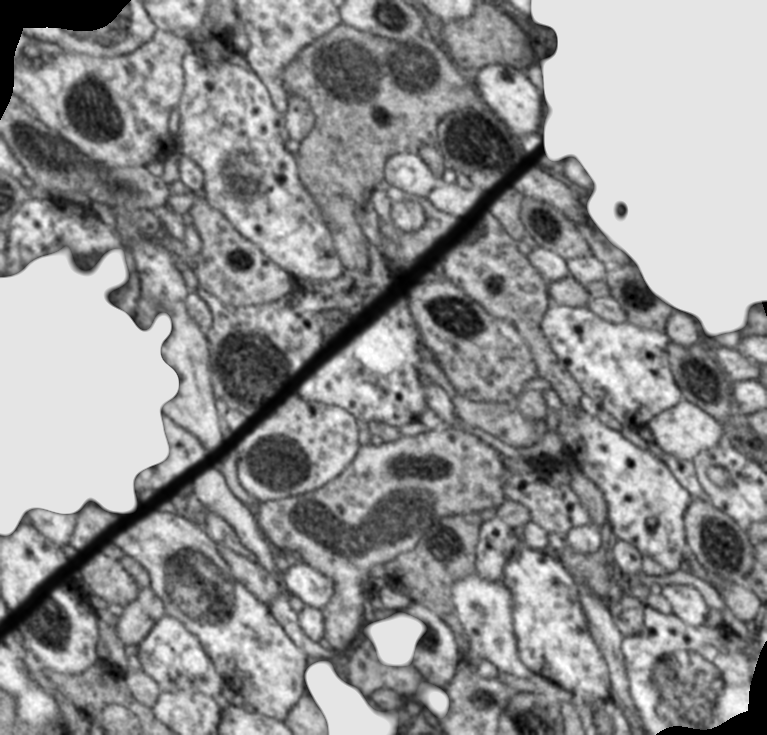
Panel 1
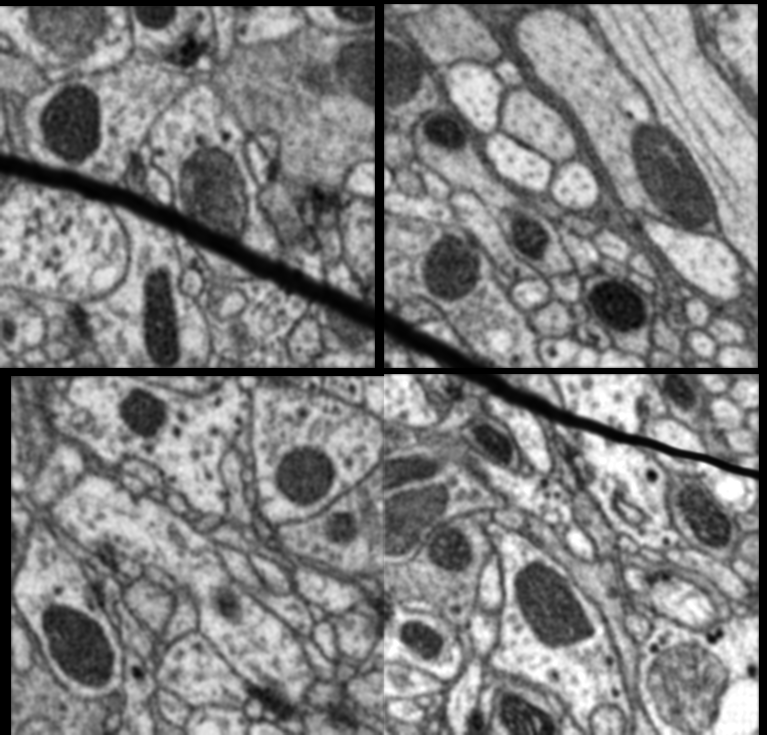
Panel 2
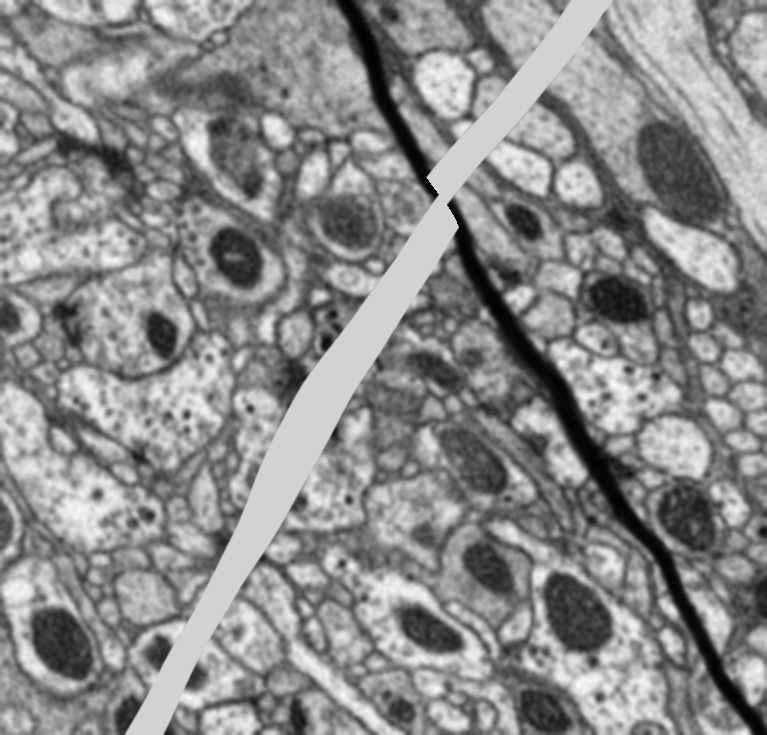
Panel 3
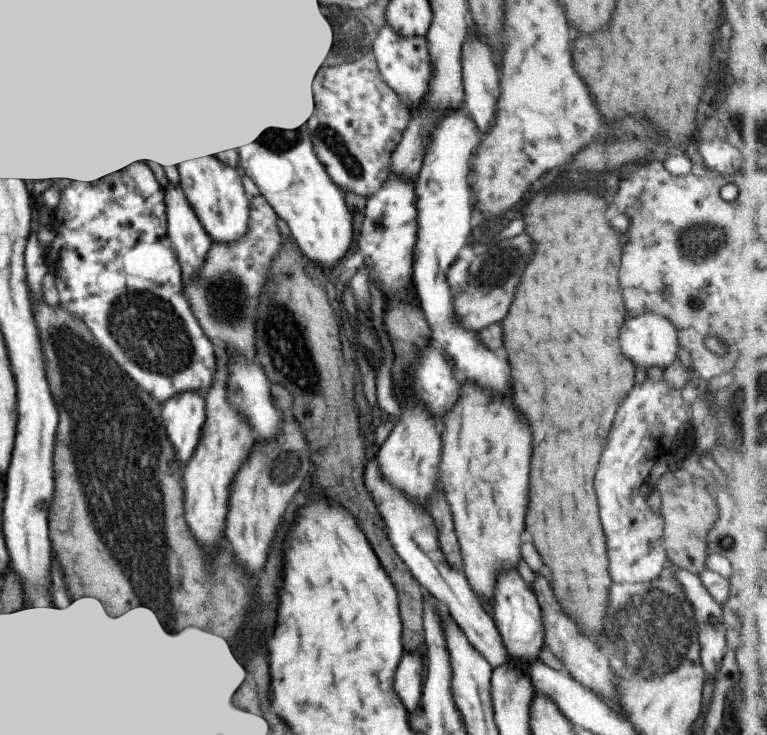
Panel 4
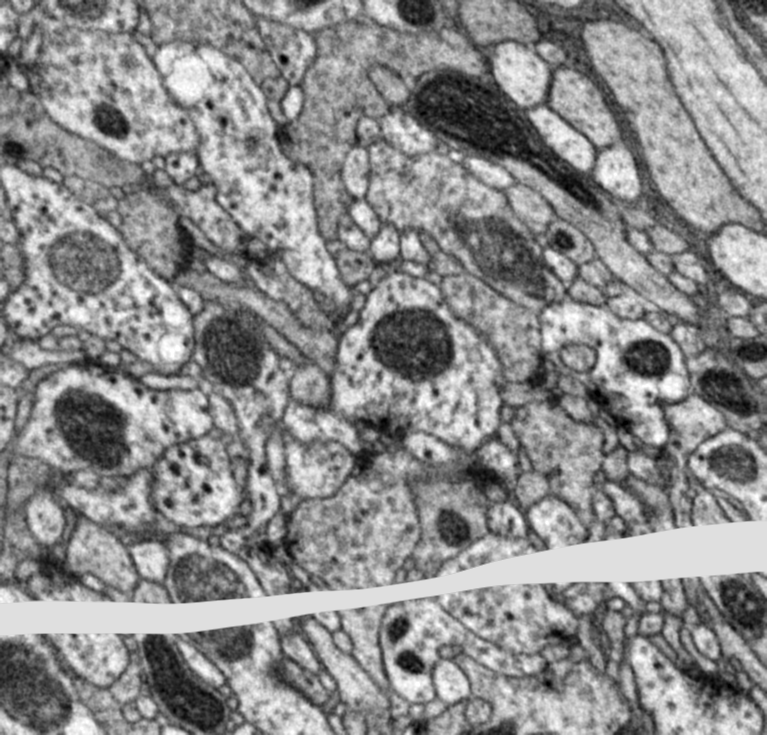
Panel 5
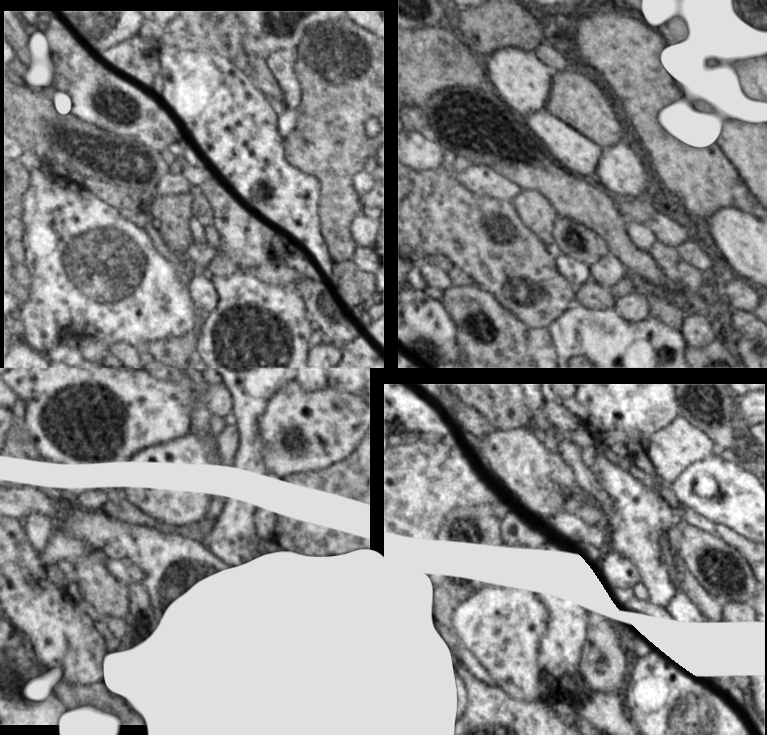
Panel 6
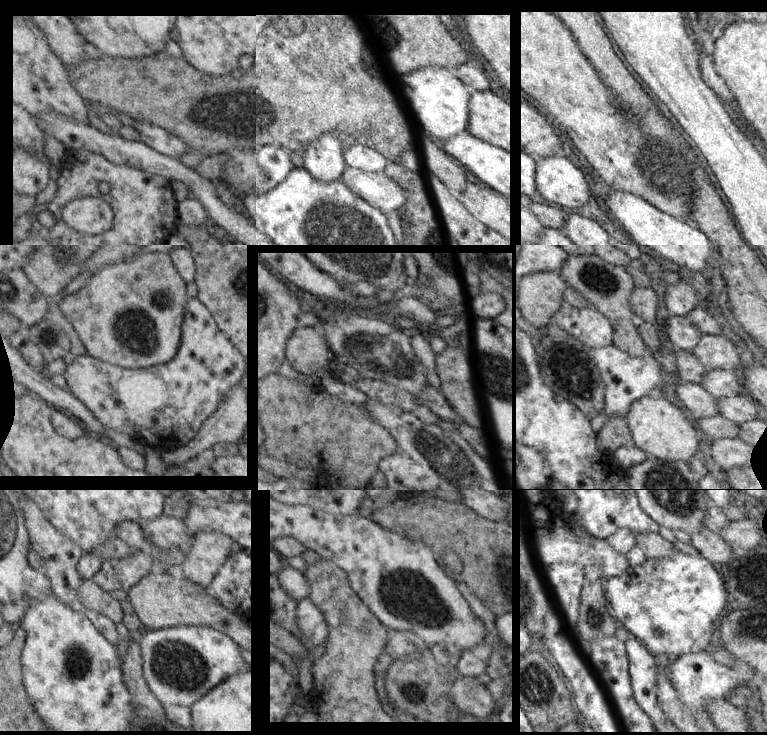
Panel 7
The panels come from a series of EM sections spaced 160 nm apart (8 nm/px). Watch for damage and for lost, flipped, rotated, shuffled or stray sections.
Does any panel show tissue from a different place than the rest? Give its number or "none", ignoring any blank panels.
4

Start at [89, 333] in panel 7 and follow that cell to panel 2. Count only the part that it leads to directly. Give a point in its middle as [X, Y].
[85, 132]

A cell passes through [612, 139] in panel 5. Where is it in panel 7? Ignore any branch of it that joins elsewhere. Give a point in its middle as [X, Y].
[497, 122]

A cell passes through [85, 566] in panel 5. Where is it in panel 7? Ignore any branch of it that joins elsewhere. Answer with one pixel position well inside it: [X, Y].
[162, 601]

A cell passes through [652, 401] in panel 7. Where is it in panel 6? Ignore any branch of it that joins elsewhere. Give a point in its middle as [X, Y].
[673, 450]

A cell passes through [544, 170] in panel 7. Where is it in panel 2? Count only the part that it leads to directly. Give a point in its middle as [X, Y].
[575, 185]

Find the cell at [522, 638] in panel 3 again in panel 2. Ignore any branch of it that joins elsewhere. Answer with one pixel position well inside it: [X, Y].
[492, 598]

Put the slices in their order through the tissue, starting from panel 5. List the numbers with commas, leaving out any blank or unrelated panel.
5, 6, 1, 2, 3, 7

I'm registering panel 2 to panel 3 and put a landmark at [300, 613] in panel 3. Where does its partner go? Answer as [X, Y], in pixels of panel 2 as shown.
[296, 614]

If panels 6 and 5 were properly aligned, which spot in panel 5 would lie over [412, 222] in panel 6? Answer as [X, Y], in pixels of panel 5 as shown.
[402, 212]

